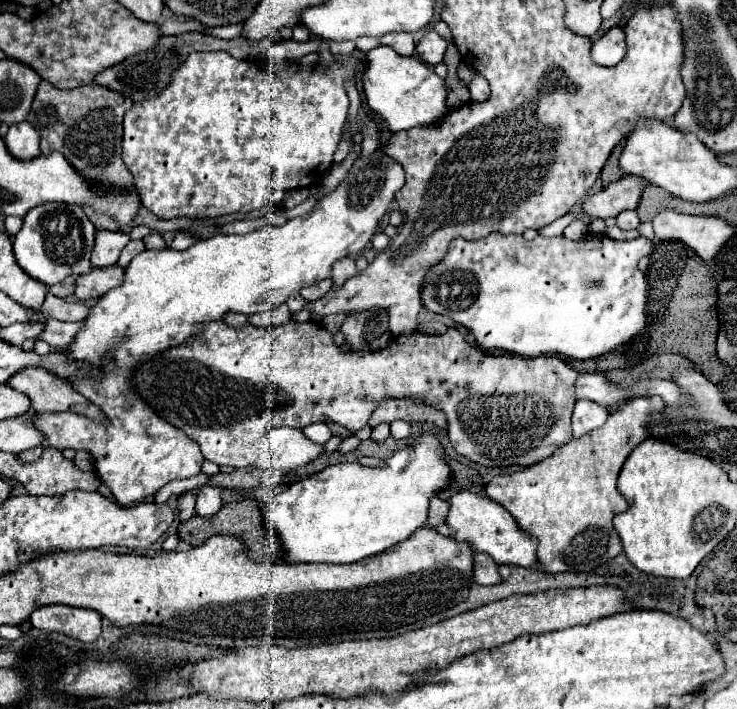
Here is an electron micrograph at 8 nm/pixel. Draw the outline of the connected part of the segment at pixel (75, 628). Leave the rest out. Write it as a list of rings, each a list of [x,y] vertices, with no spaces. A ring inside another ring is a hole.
[[[49,604],[33,610],[31,624],[47,632],[61,632],[81,642],[93,642],[101,634],[99,612],[87,608],[73,608],[65,604]]]

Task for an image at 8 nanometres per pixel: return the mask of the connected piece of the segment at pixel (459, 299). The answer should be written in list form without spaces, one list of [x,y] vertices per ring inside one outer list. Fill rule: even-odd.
[[[491,232],[487,238],[479,238],[473,242],[467,242],[463,238],[457,238],[451,242],[449,246],[449,254],[443,258],[443,262],[431,266],[429,270],[429,278],[425,278],[425,290],[423,290],[423,302],[425,308],[435,312],[435,314],[443,314],[449,316],[451,320],[455,320],[461,326],[467,326],[473,336],[477,338],[481,348],[501,348],[519,356],[543,356],[543,354],[561,354],[567,358],[577,358],[577,360],[587,360],[587,358],[599,358],[599,356],[607,356],[609,352],[613,352],[615,348],[627,344],[631,338],[635,338],[637,334],[641,334],[647,326],[647,278],[645,274],[639,270],[637,262],[641,256],[649,254],[651,250],[651,240],[639,236],[635,240],[625,240],[625,242],[615,242],[611,238],[607,238],[605,234],[585,234],[581,240],[573,242],[567,240],[563,236],[537,236],[535,240],[527,242],[523,240],[521,234],[499,234],[499,232]]]

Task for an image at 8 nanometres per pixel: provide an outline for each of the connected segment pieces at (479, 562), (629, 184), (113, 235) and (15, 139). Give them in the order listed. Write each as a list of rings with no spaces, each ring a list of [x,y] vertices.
[[[475,554],[475,582],[483,584],[483,586],[493,586],[501,582],[501,576],[497,572],[497,564],[493,562],[493,558],[489,558],[489,554]]]
[[[635,174],[623,176],[617,182],[603,188],[601,192],[597,192],[595,196],[587,198],[583,202],[583,210],[585,214],[603,218],[603,220],[617,216],[623,210],[637,210],[647,184],[649,182],[641,176],[635,176]]]
[[[97,230],[95,246],[91,252],[91,264],[95,268],[113,266],[119,260],[123,246],[129,242],[129,234],[125,232],[111,232],[111,230]]]
[[[27,120],[9,126],[5,144],[9,152],[19,160],[31,160],[39,156],[39,134]]]

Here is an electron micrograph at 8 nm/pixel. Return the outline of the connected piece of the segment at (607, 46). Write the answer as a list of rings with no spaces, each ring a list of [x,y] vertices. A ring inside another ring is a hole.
[[[611,28],[591,46],[591,60],[601,66],[615,66],[625,56],[625,36],[621,28]]]

